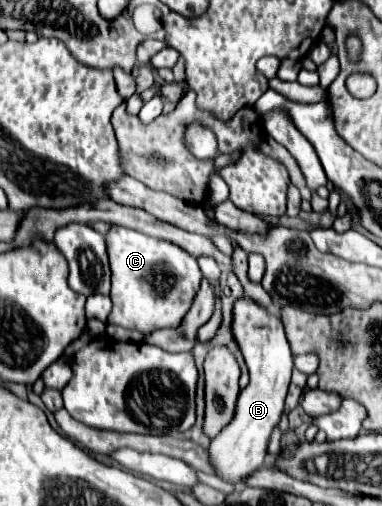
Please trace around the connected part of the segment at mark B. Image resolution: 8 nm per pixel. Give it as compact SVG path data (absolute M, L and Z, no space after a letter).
M241 298L235 302L233 334L245 356L251 380L243 388L243 394L239 394L235 418L211 440L209 454L219 478L231 484L239 484L247 474L255 472L265 460L271 432L283 416L285 394L293 370L293 354L285 338L281 320L269 314L265 308L251 302L249 298Z

